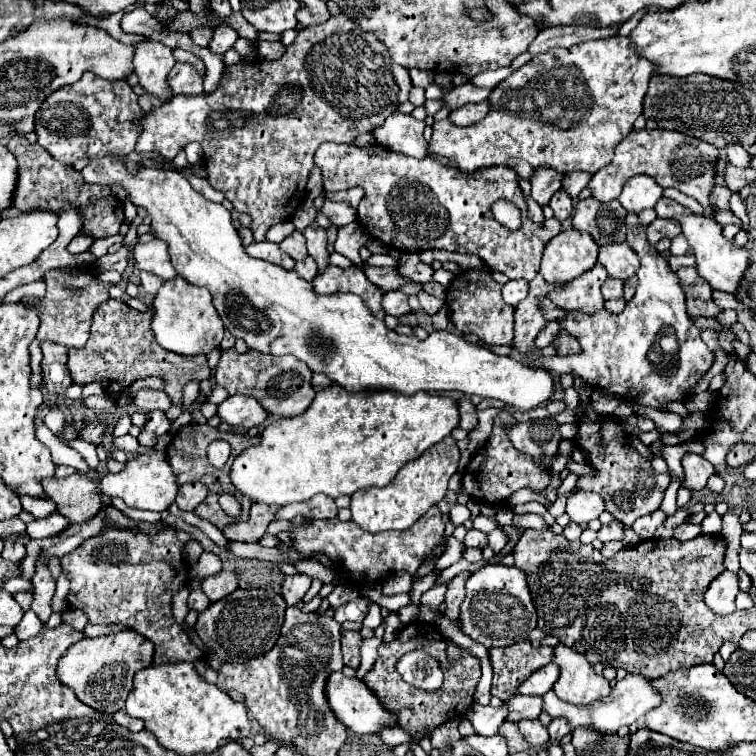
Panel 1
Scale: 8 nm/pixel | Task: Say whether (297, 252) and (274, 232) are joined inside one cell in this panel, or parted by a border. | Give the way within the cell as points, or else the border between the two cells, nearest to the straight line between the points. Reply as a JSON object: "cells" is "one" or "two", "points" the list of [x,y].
{"cells":"two","points":[[279,244],[282,243],[282,241],[284,241],[284,239],[286,239],[288,235],[291,235],[295,230]]}

